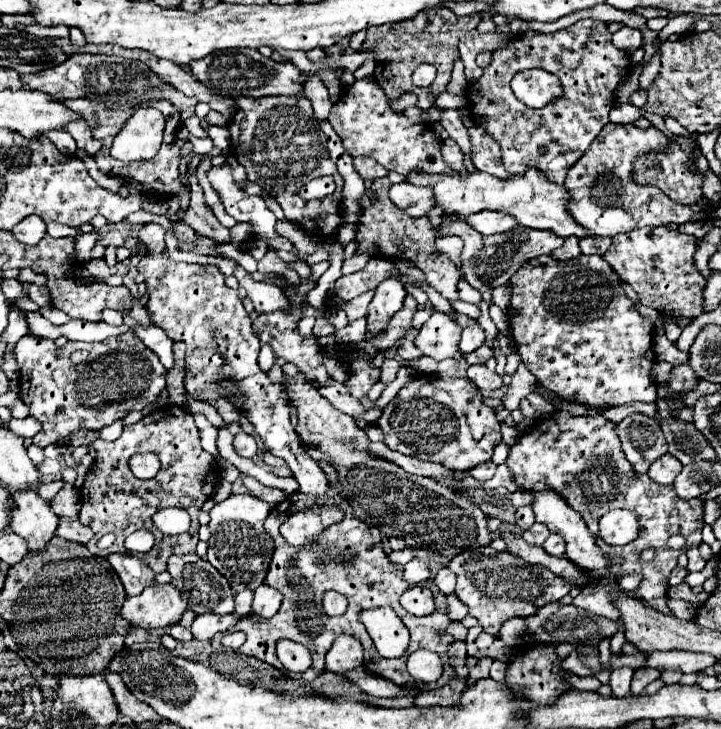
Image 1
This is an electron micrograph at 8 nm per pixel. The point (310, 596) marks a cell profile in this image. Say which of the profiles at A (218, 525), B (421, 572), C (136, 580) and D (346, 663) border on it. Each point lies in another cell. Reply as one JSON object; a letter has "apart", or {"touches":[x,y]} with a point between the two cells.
{"A":{"touches":[273,543]},"B":{"touches":[405,578]},"C":"apart","D":{"touches":[349,635]}}

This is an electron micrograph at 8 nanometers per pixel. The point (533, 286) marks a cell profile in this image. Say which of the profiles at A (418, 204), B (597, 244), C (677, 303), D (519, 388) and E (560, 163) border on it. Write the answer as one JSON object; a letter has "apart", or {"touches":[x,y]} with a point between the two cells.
{"A":"apart","B":{"touches":[592,254]},"C":{"touches":[611,267]},"D":{"touches":[530,372]},"E":"apart"}

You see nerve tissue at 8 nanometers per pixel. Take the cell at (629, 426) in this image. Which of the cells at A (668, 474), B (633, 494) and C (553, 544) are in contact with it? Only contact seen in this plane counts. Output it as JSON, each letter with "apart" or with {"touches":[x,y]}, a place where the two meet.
{"A":{"touches":[655,460]},"B":{"touches":[625,454]},"C":"apart"}

